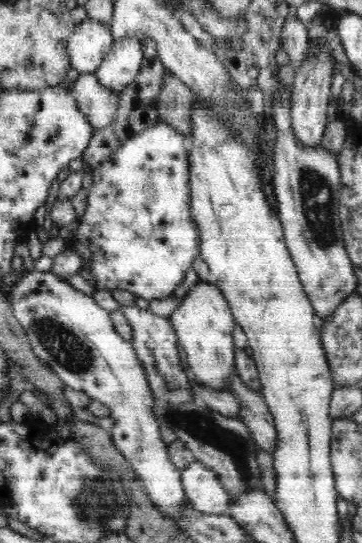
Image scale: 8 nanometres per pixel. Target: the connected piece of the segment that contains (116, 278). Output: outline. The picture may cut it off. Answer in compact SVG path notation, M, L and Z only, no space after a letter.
M158 120L156 125L145 129L142 133L133 135L131 139L125 141L119 146L107 159L104 159L99 167L92 171L93 182L88 188L87 204L83 215L78 221L79 228L74 231L70 239L68 249L74 251L83 260L84 267L91 273L95 280L97 290L125 289L133 293L134 296L147 299L165 299L170 298L175 293L176 287L183 282L184 276L192 270L195 257L199 257L199 228L195 220L191 217L191 172L189 172L188 153L185 148L186 137L177 132L171 125Z

